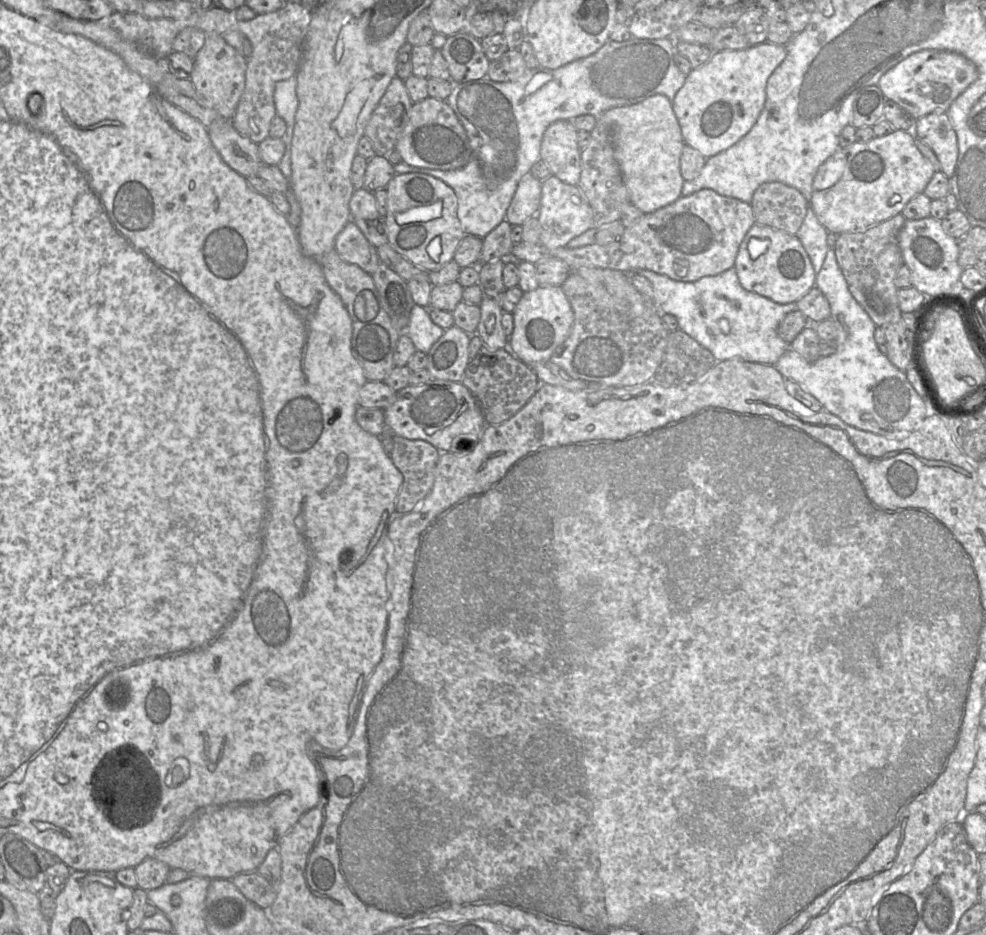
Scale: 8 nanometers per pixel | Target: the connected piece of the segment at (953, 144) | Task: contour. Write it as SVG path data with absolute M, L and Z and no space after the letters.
M933 112L917 119L913 127L913 135L914 138L917 137L934 152L941 164L941 172L950 179L957 164L958 141L947 112Z

